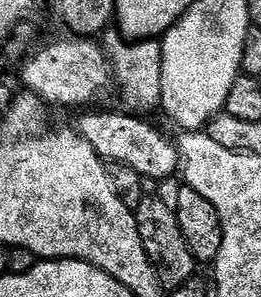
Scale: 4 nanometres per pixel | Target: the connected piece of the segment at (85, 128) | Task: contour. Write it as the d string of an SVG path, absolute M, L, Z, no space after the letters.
M94 112L91 116L82 116L76 123L76 130L96 150L96 154L110 164L132 166L136 174L142 176L143 181L166 180L169 176L177 177L180 172L180 157L178 145L173 139L169 140L160 129L138 116L129 116L126 112Z

